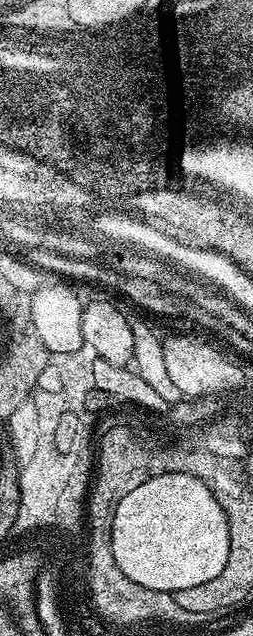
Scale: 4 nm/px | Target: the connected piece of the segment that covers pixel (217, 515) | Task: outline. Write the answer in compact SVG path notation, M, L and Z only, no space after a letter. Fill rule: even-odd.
M162 474L141 488L133 488L121 504L117 504L117 512L113 516L111 529L113 540L113 560L117 560L117 568L129 576L137 584L141 584L148 592L155 590L180 590L186 592L195 586L203 586L213 576L221 576L221 568L225 568L225 560L229 560L231 533L226 522L225 512L210 490L197 476L183 474Z

